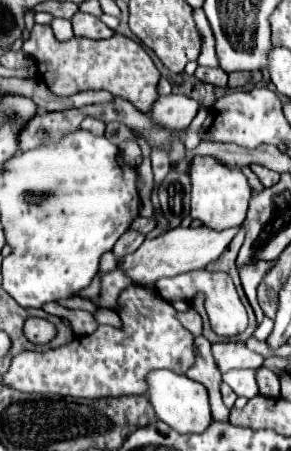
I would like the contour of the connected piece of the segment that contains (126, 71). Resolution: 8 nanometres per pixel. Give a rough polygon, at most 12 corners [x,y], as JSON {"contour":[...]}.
{"contour":[[35,24],[22,50],[56,95],[104,89],[150,113],[160,73],[114,33],[60,43]]}

